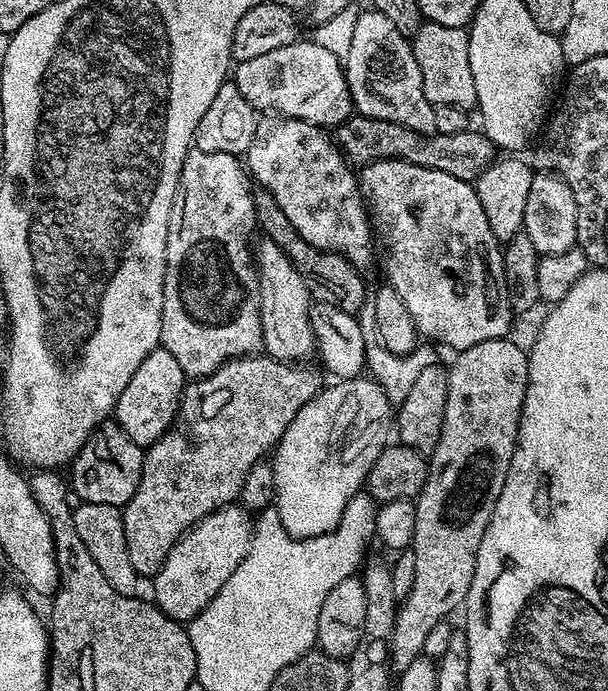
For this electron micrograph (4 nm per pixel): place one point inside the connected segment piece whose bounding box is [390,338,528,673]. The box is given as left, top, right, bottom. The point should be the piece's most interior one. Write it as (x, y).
(486, 389)

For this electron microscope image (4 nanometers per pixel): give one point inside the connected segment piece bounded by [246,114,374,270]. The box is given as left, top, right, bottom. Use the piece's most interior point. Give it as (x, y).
(312, 180)

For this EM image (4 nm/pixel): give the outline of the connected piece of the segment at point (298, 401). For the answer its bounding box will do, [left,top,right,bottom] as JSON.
[122,354,320,578]

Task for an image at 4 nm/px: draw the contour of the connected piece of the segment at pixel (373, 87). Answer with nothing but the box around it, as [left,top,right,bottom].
[342,10,436,134]

